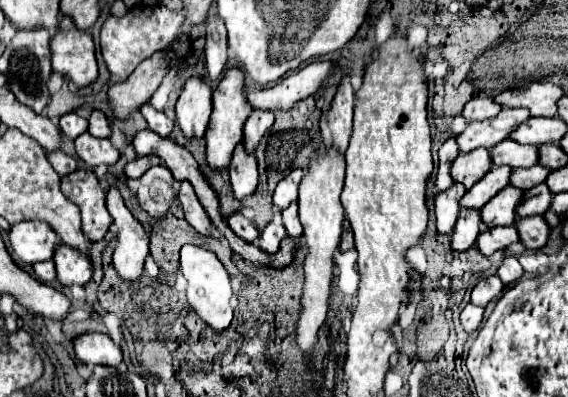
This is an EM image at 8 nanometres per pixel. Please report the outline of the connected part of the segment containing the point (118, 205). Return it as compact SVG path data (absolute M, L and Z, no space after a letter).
M116 189L108 191L106 207L114 219L114 225L118 227L116 249L112 255L114 269L124 281L130 281L132 285L136 285L144 273L144 261L150 253L148 235L146 235L144 227L126 209L126 205Z

